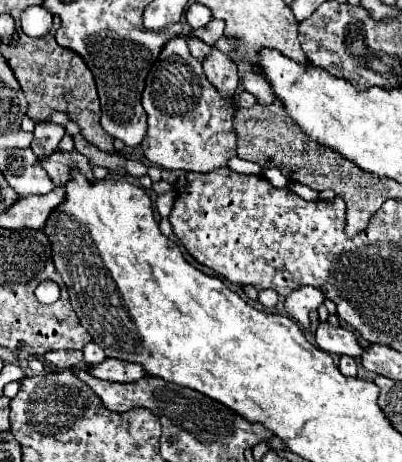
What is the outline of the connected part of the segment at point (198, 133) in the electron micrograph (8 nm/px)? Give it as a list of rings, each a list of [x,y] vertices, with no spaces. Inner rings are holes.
[[[174,37],[162,49],[158,61],[152,65],[142,93],[142,105],[147,115],[148,130],[142,151],[144,157],[162,169],[208,173],[236,155],[236,133],[232,125],[234,107],[228,107],[218,91],[210,89],[202,63],[188,51],[184,37]]]

